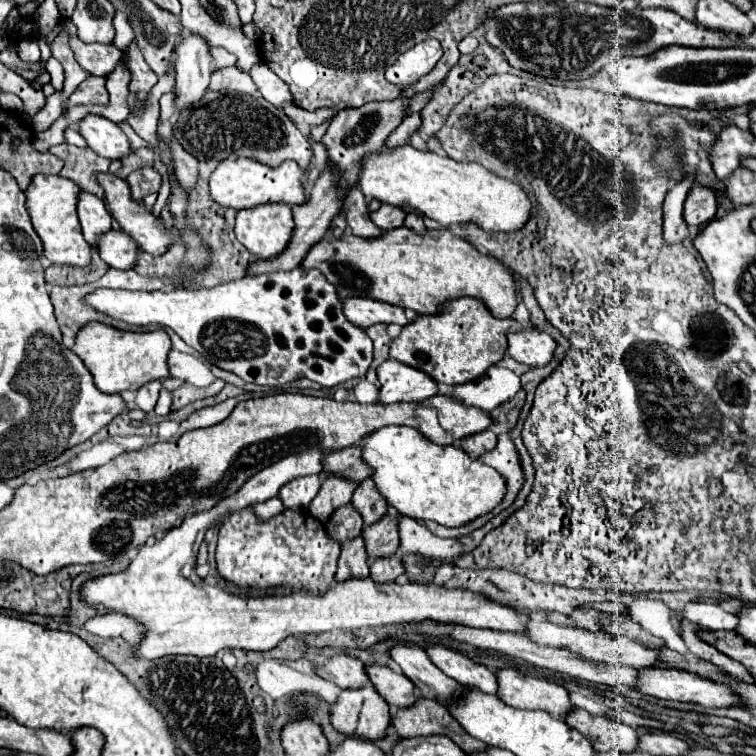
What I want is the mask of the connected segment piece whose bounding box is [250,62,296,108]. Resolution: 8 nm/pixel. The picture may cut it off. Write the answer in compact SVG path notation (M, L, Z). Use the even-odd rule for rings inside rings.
M262 62L252 66L250 76L252 76L254 84L258 86L260 94L264 96L264 100L272 102L276 108L280 108L280 104L284 104L284 100L288 100L290 104L296 104L296 100L292 100L292 94L288 90L288 86Z

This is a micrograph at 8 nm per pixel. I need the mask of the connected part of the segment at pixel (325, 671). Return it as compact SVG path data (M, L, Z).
M334 656L328 664L318 666L318 674L330 682L334 682L340 688L362 688L364 684L372 684L368 680L368 674L364 672L364 662L358 658L350 658L350 656Z

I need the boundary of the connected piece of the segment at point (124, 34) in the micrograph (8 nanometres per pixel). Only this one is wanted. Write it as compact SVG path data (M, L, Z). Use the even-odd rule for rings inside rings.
M116 12L116 18L114 18L114 28L116 28L116 38L114 38L114 46L120 50L120 52L128 52L132 40L134 40L134 32L126 20L124 14Z

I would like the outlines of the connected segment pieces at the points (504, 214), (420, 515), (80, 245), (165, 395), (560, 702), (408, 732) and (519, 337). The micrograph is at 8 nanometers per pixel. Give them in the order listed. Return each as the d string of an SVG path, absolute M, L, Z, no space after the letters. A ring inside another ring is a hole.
M408 144L388 152L370 152L360 160L356 186L366 198L376 198L392 206L408 206L424 216L450 226L456 222L476 222L486 232L512 232L524 226L530 216L530 200L524 190L500 178L480 164L456 162L436 152L420 152Z
M386 426L376 432L370 432L368 436L364 436L360 448L362 460L372 470L370 478L374 480L384 500L390 506L394 506L400 514L416 520L434 520L442 526L460 526L490 512L496 504L500 504L500 500L506 494L506 484L502 476L496 470L492 470L492 466L486 466L480 460L470 458L458 446L438 446L428 438L424 440L424 436L410 426Z
M34 176L32 184L26 190L26 208L32 220L34 230L42 238L44 256L52 264L70 264L70 266L88 266L92 256L92 246L84 240L76 216L76 202L78 202L80 186L62 176Z
M162 389L157 401L157 404L154 408L154 412L157 416L166 416L168 415L171 410L172 398L170 394L165 390Z
M504 668L496 676L500 682L500 700L512 708L544 710L558 718L566 718L568 712L572 712L574 708L568 690L556 682L522 676L514 668Z
M420 698L410 708L400 708L392 716L392 726L402 738L414 738L414 736L432 736L442 734L454 740L466 754L482 752L488 746L464 732L460 722L450 714L448 708L444 708L436 700Z
M518 332L508 334L508 354L522 364L528 364L532 368L548 366L554 360L556 352L556 340L548 336L546 332Z

